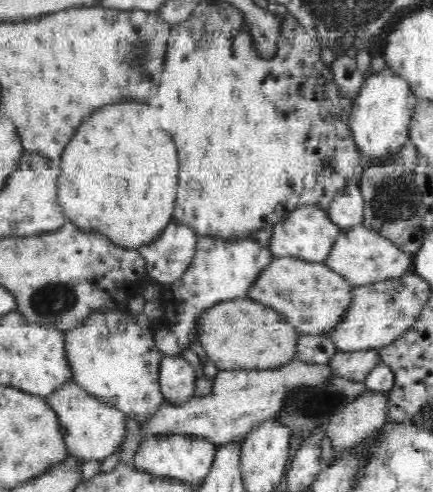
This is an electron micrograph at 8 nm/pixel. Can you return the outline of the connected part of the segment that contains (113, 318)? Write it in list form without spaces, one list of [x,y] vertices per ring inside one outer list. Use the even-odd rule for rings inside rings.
[[[96,312],[78,328],[65,332],[66,354],[73,370],[73,379],[94,397],[117,407],[137,423],[144,423],[162,407],[165,399],[159,386],[159,367],[163,353],[154,341],[152,331],[142,329],[125,312]]]

